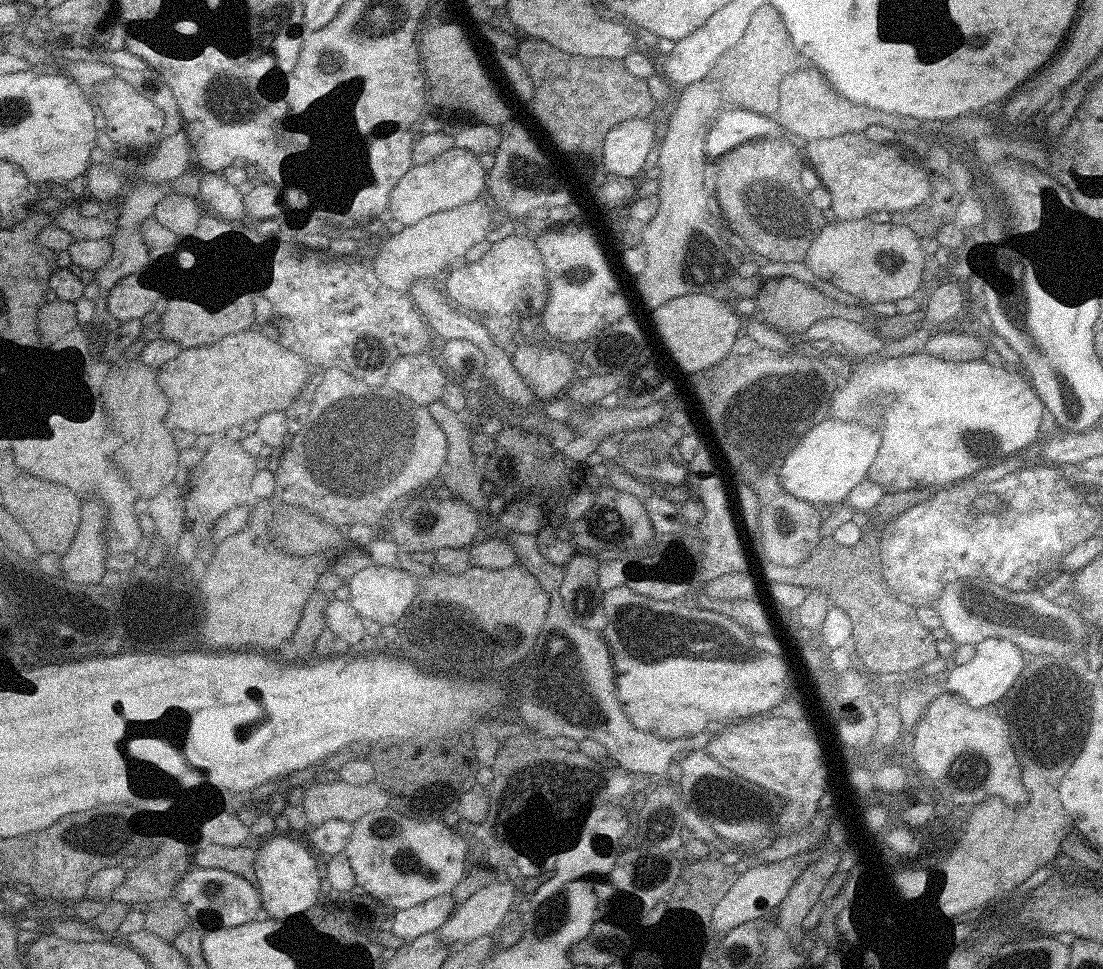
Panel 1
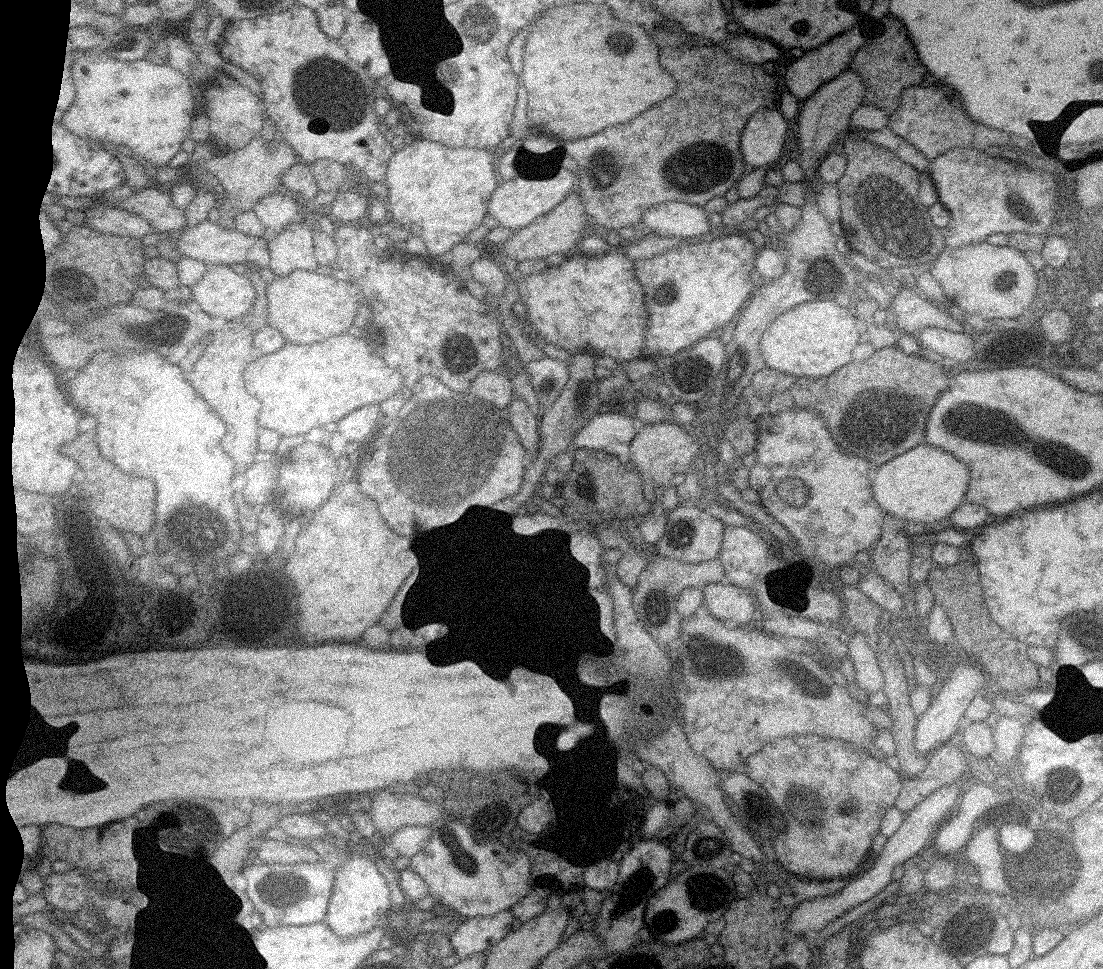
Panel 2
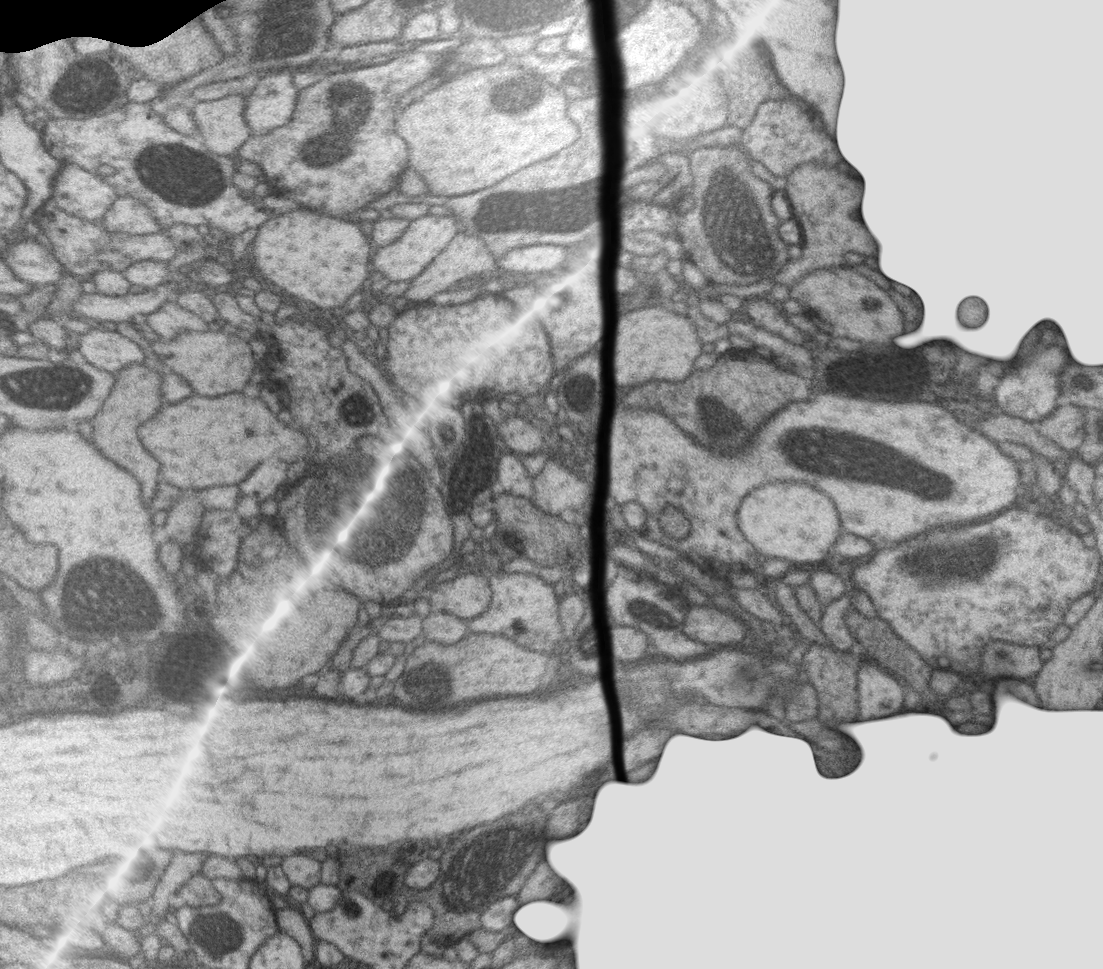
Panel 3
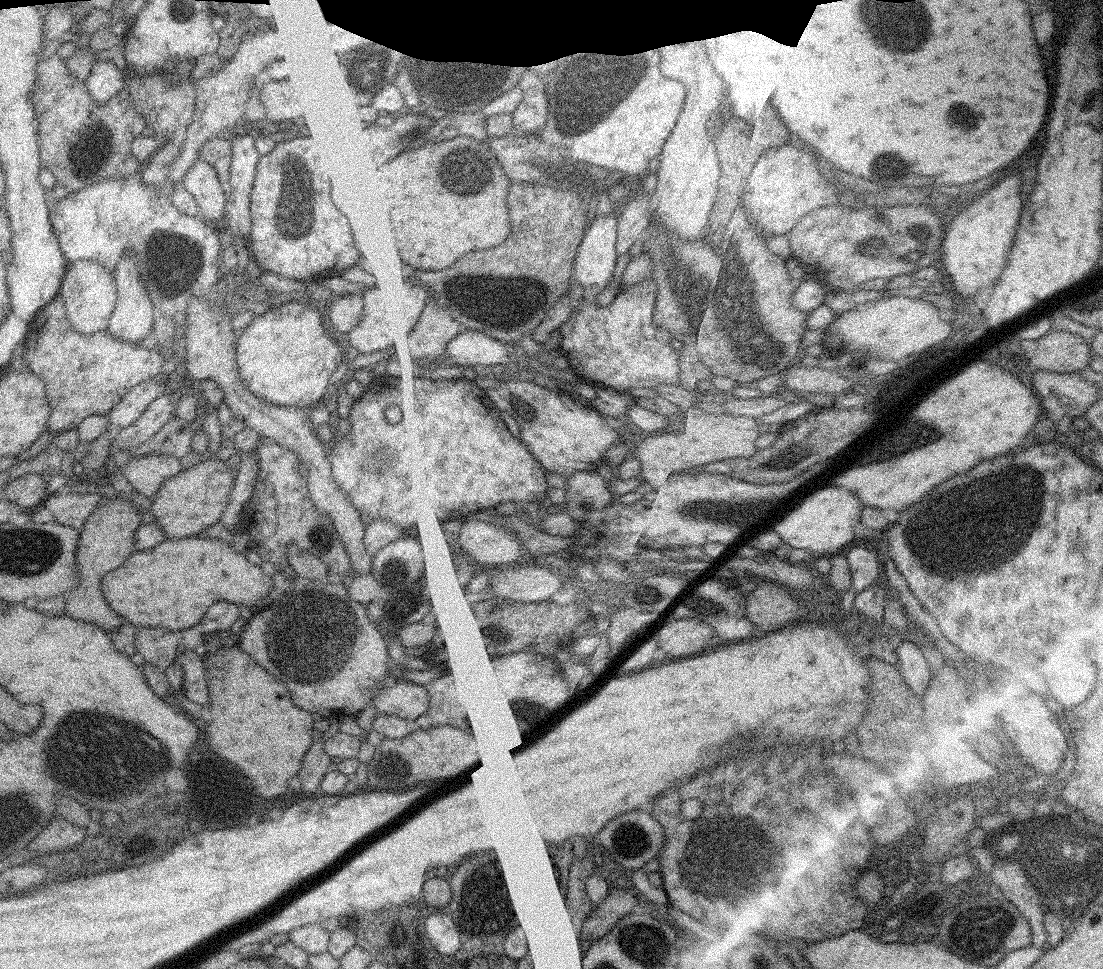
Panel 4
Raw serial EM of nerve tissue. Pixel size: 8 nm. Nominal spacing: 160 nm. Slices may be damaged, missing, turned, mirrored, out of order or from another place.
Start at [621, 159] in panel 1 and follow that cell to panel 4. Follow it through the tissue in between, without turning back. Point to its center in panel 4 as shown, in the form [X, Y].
[596, 258]

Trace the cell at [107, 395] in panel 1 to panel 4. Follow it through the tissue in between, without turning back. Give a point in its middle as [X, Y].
[109, 540]

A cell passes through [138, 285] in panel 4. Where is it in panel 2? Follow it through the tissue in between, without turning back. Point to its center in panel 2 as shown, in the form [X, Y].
[248, 175]

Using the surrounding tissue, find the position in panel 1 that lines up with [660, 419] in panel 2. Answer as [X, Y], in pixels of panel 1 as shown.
[585, 398]

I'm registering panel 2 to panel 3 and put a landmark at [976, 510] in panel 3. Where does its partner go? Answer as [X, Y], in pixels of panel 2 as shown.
[1084, 478]

